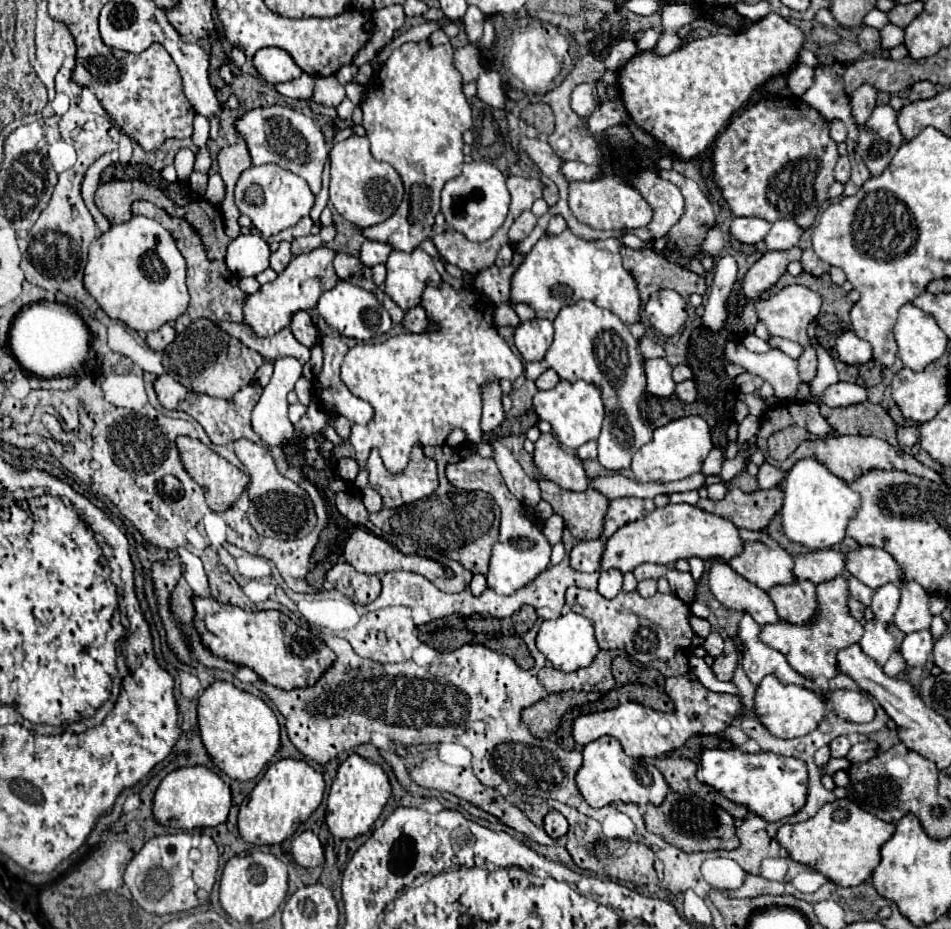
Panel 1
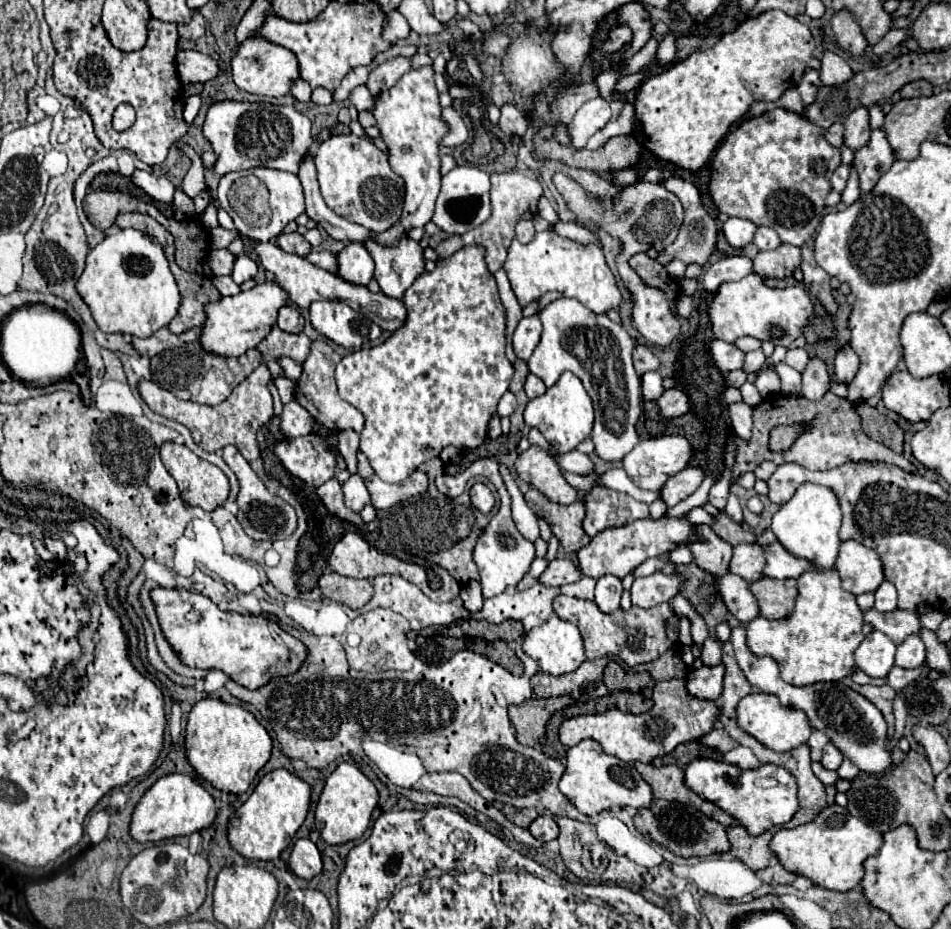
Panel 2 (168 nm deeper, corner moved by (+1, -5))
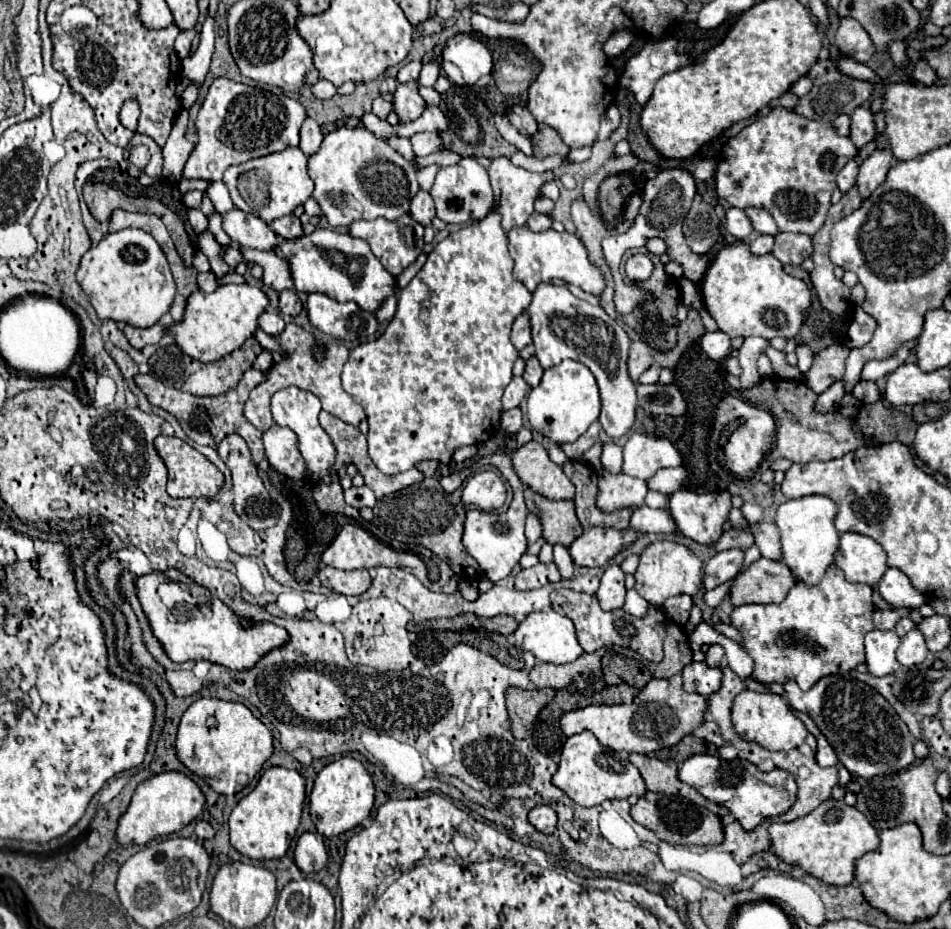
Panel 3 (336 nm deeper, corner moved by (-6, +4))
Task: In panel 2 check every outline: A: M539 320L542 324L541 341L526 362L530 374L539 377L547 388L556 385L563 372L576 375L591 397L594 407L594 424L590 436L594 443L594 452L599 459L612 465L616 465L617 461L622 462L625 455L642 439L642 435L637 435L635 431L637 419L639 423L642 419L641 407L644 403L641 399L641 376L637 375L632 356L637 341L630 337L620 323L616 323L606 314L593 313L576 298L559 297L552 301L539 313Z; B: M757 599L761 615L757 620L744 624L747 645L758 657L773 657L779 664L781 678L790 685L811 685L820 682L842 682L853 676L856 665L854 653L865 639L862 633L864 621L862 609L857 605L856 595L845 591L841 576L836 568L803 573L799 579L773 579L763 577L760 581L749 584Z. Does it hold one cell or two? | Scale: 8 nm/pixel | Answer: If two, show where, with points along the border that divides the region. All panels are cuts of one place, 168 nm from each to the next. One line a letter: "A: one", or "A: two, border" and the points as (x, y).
A: one
B: two, border (796, 579), (797, 596), (790, 615), (784, 618), (772, 619), (759, 616)

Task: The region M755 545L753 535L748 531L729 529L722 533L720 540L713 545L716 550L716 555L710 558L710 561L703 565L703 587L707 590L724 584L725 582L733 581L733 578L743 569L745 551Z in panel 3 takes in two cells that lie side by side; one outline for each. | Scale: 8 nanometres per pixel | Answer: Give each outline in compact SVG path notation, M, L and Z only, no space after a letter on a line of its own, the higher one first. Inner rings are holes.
M729 529L722 533L722 537L713 545L713 548L716 553L731 549L747 551L753 545L755 545L755 540L750 532Z
M739 549L717 552L710 561L703 565L703 587L707 590L733 581L743 569L745 551Z

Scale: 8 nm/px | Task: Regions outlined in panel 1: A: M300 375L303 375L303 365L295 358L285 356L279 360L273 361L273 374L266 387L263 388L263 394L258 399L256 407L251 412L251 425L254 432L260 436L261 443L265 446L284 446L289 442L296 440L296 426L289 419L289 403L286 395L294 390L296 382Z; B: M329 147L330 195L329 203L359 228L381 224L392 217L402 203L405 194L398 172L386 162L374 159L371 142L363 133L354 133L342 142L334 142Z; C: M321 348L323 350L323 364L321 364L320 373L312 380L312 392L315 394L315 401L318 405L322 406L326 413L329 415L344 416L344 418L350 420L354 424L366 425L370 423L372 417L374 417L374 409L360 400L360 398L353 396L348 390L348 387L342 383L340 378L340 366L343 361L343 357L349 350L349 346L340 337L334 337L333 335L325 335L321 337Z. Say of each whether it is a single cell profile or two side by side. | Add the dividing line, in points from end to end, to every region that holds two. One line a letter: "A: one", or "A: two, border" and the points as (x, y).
A: one
B: one
C: one

